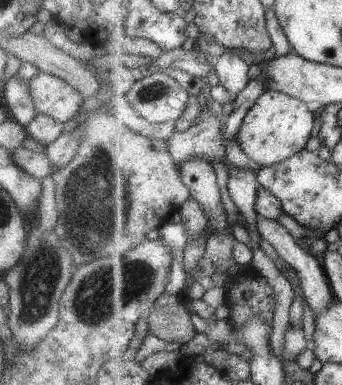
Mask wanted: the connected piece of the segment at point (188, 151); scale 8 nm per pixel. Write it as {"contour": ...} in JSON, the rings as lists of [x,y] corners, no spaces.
{"contour":[[[211,114],[184,132],[174,132],[168,142],[175,164],[180,167],[193,158],[225,161],[227,150],[220,144],[221,126],[221,118]]]}

